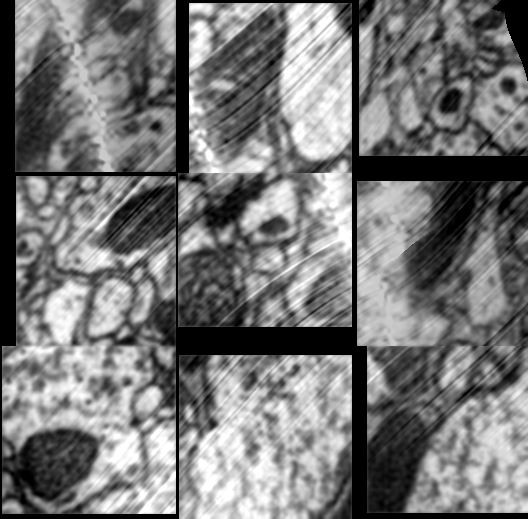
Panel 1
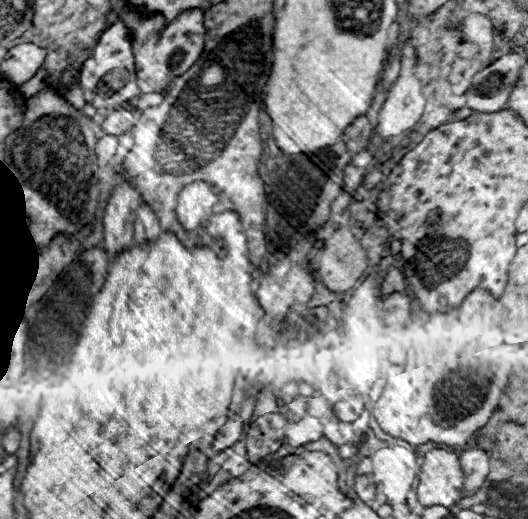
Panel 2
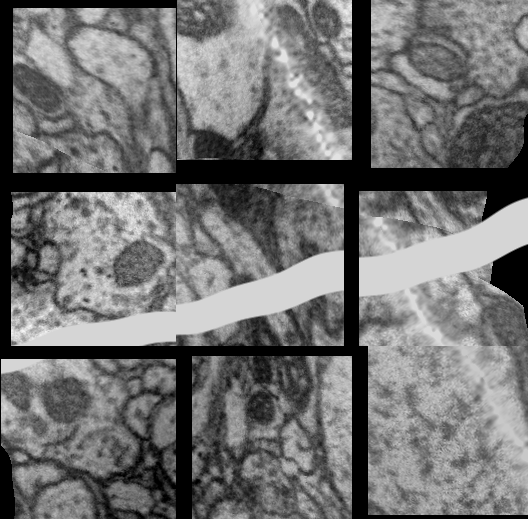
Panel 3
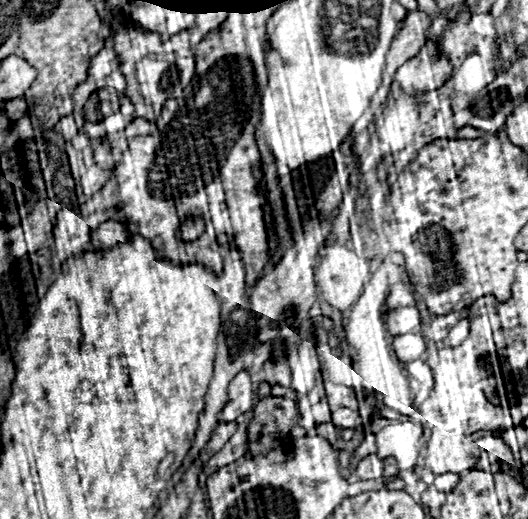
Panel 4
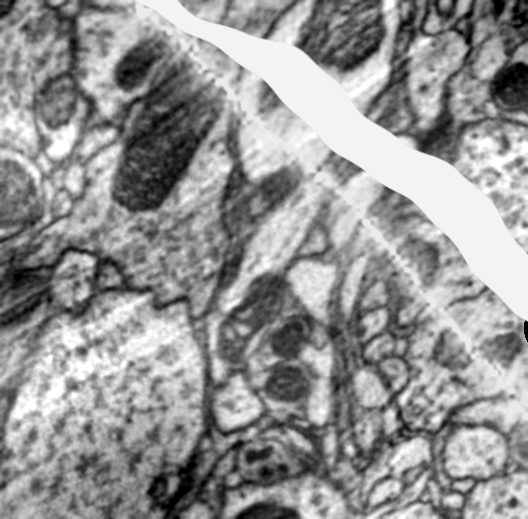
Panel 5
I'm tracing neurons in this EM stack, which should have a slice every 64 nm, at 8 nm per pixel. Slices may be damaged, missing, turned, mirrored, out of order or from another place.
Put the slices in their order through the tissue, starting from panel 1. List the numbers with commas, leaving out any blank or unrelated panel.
1, 2, 4, 3, 5

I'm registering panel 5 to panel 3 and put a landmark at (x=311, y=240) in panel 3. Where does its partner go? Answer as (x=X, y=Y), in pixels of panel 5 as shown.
(x=184, y=269)

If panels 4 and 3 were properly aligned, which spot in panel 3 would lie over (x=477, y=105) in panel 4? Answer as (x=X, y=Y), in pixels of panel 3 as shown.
(x=55, y=89)

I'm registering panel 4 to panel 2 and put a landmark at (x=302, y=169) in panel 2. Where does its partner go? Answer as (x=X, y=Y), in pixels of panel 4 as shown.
(x=298, y=177)

